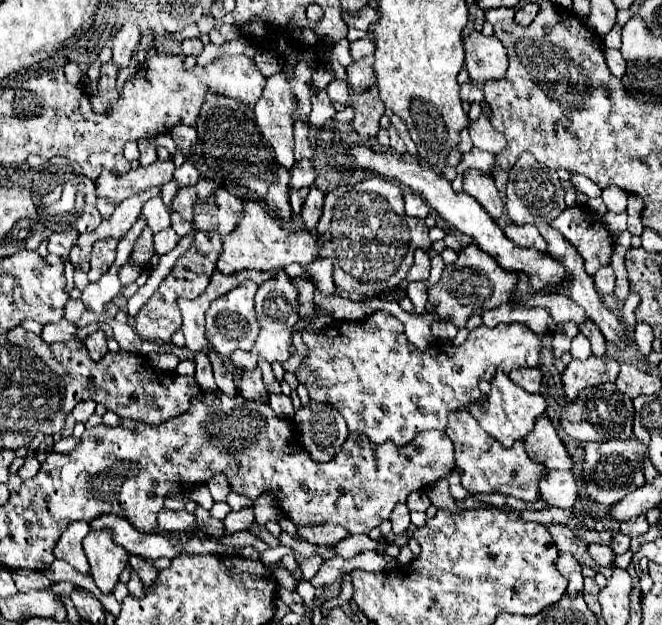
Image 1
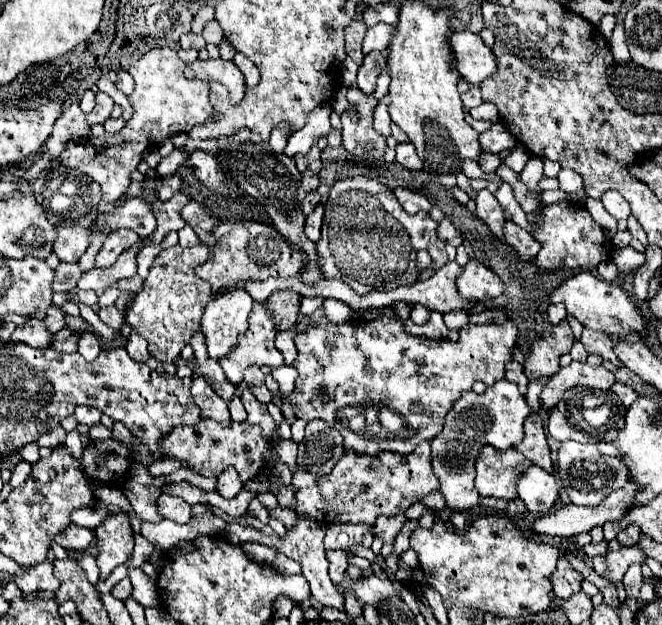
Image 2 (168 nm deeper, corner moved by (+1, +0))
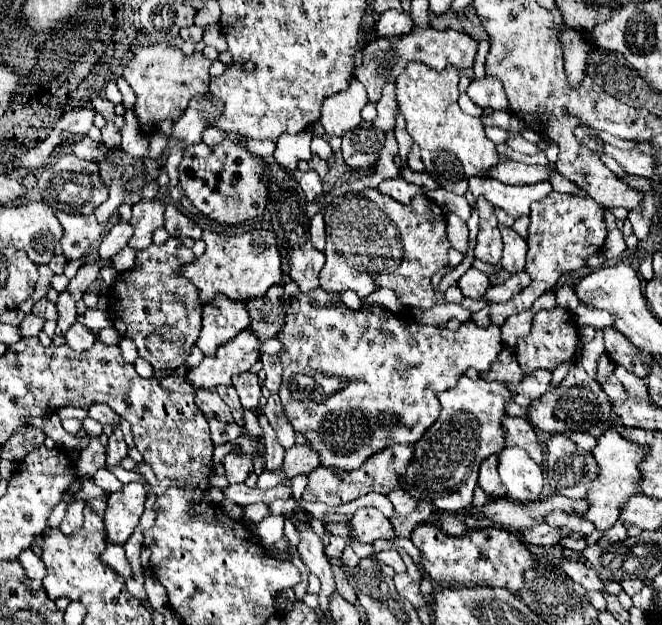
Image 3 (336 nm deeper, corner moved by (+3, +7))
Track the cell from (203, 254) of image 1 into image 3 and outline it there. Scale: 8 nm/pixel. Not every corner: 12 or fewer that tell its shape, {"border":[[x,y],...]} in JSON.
{"border":[[179,239],[137,251],[109,317],[155,369],[185,365],[199,289]]}

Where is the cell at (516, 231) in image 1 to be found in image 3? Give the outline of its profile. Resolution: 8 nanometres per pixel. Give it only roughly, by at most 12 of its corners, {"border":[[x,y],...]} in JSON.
{"border":[[507,225],[503,235],[503,269],[525,269],[525,239]]}

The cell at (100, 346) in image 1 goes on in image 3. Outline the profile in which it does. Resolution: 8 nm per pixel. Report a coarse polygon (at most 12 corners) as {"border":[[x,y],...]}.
{"border":[[73,323],[65,333],[67,345],[83,353],[95,337],[83,323]]}

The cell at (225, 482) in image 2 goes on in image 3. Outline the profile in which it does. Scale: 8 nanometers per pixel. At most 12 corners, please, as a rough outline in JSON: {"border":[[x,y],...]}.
{"border":[[225,455],[229,483],[241,483],[253,471],[249,455]]}

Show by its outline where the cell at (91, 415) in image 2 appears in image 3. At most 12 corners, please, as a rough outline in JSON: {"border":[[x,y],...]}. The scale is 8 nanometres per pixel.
{"border":[[103,403],[87,407],[91,419],[101,425],[111,423],[117,415]]}

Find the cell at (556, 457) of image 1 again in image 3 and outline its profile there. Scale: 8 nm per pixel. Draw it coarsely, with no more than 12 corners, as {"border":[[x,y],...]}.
{"border":[[505,417],[507,447],[523,447],[537,463],[543,449],[527,417]]}

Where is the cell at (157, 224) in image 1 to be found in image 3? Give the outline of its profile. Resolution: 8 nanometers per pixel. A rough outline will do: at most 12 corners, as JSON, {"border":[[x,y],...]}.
{"border":[[94,214],[55,215],[65,231],[61,247],[69,261],[83,257],[121,219]]}

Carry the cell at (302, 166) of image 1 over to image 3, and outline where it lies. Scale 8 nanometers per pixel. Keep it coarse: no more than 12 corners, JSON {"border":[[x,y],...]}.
{"border":[[313,169],[299,173],[307,201],[323,193],[321,179]]}

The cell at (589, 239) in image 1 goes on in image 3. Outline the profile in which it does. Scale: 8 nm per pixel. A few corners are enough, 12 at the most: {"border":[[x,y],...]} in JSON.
{"border":[[551,191],[531,205],[527,289],[473,313],[501,327],[603,251],[603,207]]}

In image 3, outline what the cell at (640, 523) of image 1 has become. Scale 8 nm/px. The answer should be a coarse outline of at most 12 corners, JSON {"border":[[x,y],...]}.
{"border":[[617,521],[599,541],[607,547],[627,539],[627,529]]}

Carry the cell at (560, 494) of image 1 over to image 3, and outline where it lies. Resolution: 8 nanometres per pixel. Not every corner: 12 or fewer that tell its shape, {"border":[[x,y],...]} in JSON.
{"border":[[505,447],[499,475],[513,501],[537,501],[543,469]]}

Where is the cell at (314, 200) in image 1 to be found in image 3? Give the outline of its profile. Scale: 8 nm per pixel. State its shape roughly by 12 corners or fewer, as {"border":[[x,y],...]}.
{"border":[[321,211],[311,219],[309,235],[315,249],[325,249]]}

